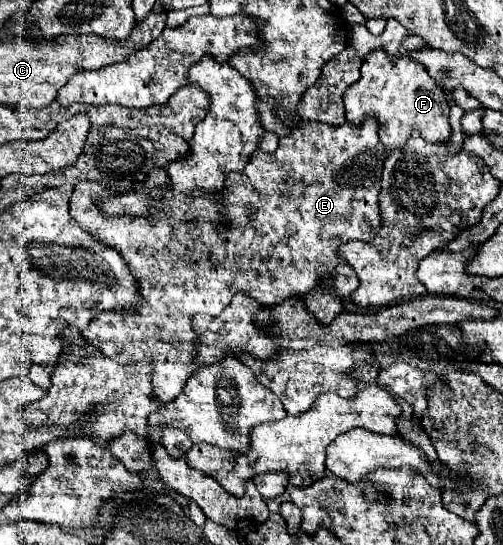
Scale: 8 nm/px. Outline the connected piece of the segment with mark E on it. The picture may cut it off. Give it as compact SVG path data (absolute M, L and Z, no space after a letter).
M367 118L363 126L305 122L293 128L289 136L281 138L273 154L255 150L241 172L229 172L223 192L215 192L215 196L195 196L195 200L191 200L191 196L171 196L167 192L169 202L163 216L107 216L99 204L107 200L107 196L119 192L97 180L79 182L69 200L69 216L85 232L103 240L103 244L115 248L123 256L139 288L139 304L135 308L101 312L83 330L85 340L119 364L153 362L153 392L163 402L171 402L193 374L191 364L197 346L189 322L193 314L203 312L219 316L235 292L249 294L265 306L279 304L293 296L305 296L311 290L335 290L339 298L347 298L359 286L359 278L343 260L335 258L335 248L347 240L371 240L375 236L381 224L377 194L385 158L387 150L383 150L379 142L375 118Z

